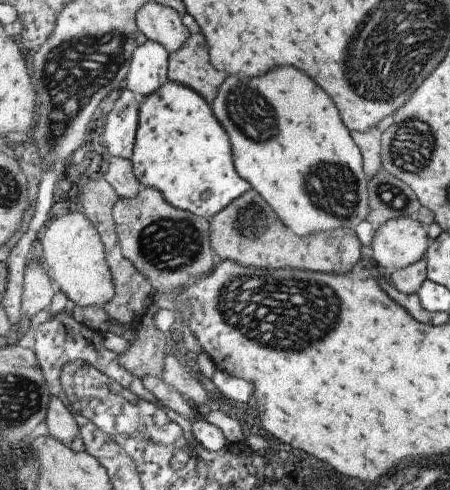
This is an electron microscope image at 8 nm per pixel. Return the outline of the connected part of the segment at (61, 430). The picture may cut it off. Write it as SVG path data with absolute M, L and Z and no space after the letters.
M53 396L51 407L47 418L47 426L52 436L56 436L62 442L70 443L78 438L81 426L77 415L69 403L60 397Z

